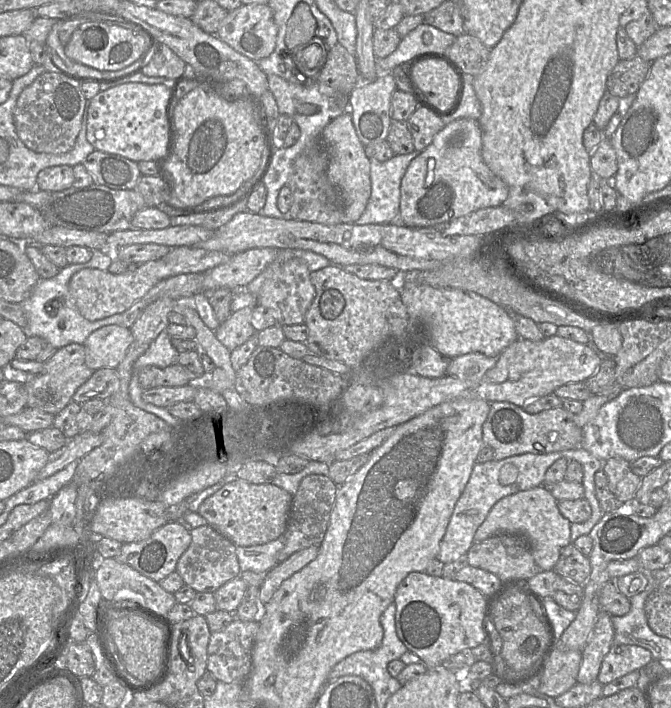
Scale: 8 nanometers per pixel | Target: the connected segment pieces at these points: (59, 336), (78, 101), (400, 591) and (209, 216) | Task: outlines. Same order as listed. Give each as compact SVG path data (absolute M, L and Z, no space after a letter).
M92 250L92 257L86 263L68 264L61 268L59 273L50 279L41 279L33 288L30 295L20 304L27 316L27 324L23 328L27 337L38 336L50 343L56 349L71 343L84 344L87 337L98 328L103 326L122 323L122 313L114 314L96 321L89 321L78 311L74 300L69 293L69 281L78 271L87 268L108 270L114 259L111 250Z
M46 71L21 92L14 108L14 125L27 148L37 153L55 155L65 154L74 148L87 100L81 83L69 73Z
M411 572L399 584L393 603L396 606L395 627L400 641L417 655L427 669L442 666L450 656L485 642L484 623L489 599L472 585L435 577L425 572Z
M247 196L236 203L208 213L195 213L171 217L171 226L201 226L216 231L227 224L237 213L247 211Z

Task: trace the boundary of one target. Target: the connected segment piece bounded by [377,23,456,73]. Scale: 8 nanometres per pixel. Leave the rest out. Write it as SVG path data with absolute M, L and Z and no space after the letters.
M426 23L418 25L414 30L402 37L397 49L385 58L377 58L380 73L391 72L397 66L404 66L414 57L428 53L443 53L455 41L456 36L443 32Z

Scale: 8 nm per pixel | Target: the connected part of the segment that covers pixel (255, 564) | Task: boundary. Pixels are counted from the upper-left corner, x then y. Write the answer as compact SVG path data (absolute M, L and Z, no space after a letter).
M284 535L262 545L249 547L236 546L236 555L241 571L268 573L278 564L277 555L284 547Z

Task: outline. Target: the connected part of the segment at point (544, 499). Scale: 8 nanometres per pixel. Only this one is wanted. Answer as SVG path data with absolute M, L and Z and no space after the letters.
M537 486L499 500L475 533L474 543L502 533L522 537L541 570L551 571L555 569L562 548L571 543L571 522L561 514L558 500L549 489Z

